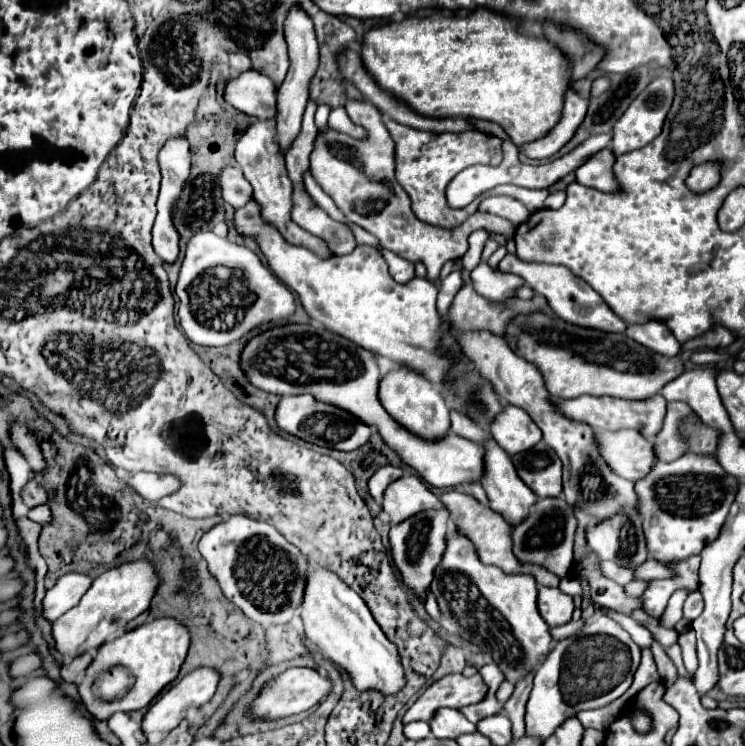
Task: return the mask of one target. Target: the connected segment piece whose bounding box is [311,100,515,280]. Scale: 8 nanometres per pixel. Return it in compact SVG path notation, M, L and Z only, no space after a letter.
M349 100L345 104L345 110L353 124L367 130L367 136L351 138L335 130L325 130L323 134L319 134L315 140L315 150L311 154L311 174L315 176L319 186L333 198L345 218L371 232L385 250L391 250L399 258L405 258L413 264L423 262L427 268L427 278L435 280L445 262L461 258L469 250L467 238L473 230L485 228L501 232L505 236L515 232L515 226L511 222L483 212L475 212L453 230L421 222L411 210L407 192L395 178L395 144L382 123L379 110L359 100Z

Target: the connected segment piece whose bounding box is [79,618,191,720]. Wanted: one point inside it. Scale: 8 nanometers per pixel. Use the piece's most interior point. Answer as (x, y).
(154, 652)

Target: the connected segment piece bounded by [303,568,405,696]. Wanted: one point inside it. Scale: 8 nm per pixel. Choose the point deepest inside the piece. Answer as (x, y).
(338, 622)

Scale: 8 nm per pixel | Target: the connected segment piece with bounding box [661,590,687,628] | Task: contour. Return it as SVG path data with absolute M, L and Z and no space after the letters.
M677 590L677 592L671 596L669 606L667 606L667 610L665 610L663 618L661 618L661 624L663 624L663 626L673 628L673 626L675 626L675 624L681 620L681 616L683 616L681 606L683 606L685 598L687 598L687 592L685 592L685 590Z

